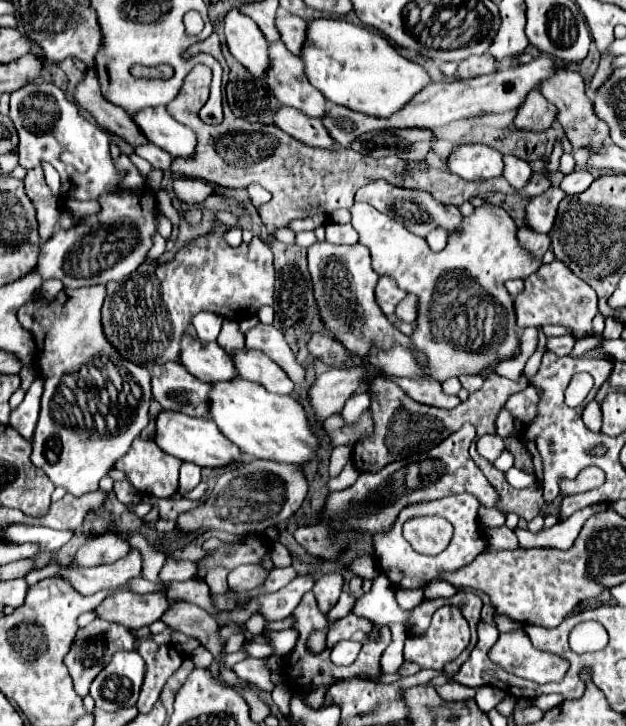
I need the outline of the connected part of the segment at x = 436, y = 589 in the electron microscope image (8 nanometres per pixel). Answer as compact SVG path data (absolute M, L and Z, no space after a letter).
M431 582L431 584L425 586L423 592L425 592L425 598L427 598L427 600L429 600L429 598L437 598L437 596L451 598L451 596L455 596L457 592L461 592L461 588L451 586L451 584L447 584L447 582Z

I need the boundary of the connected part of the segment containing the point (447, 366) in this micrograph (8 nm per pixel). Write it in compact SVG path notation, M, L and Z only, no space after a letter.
M355 202L351 214L359 242L371 250L373 270L379 276L395 278L399 288L419 296L419 316L411 340L415 350L423 352L429 362L423 368L415 362L413 352L391 348L389 352L375 352L371 364L391 376L421 376L427 372L433 380L443 382L459 374L477 374L515 352L519 336L515 332L513 298L503 284L509 278L527 278L543 264L521 248L517 226L503 208L493 204L475 208L469 218L463 218L461 234L453 234L437 254L429 250L425 238L411 234L401 222L365 202Z

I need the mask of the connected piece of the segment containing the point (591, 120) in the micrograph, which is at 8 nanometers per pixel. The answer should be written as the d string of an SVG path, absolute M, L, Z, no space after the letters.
M561 70L561 72L555 72L553 76L549 76L541 86L539 86L539 92L557 106L557 122L563 126L569 142L573 144L573 148L579 148L579 146L593 146L593 152L597 152L603 142L609 138L609 130L605 128L605 124L601 124L601 120L597 120L595 112L593 112L593 106L591 106L591 98L587 98L585 94L585 88L583 88L583 78L581 74L577 72L571 72L571 70Z

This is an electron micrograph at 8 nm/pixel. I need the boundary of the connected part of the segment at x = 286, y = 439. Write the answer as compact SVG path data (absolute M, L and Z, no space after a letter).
M235 376L231 380L211 384L209 418L221 434L239 446L249 458L265 458L283 464L305 464L317 450L317 436L307 420L303 406L291 396L271 394L261 384Z

